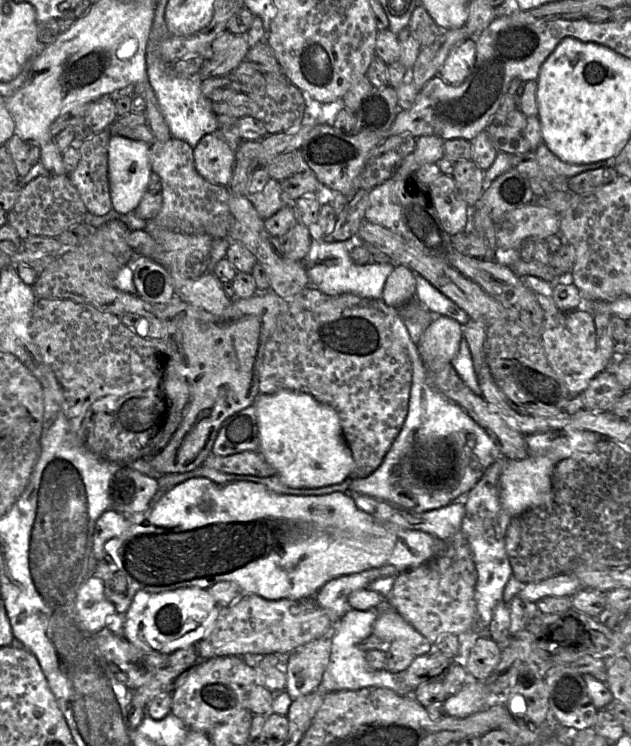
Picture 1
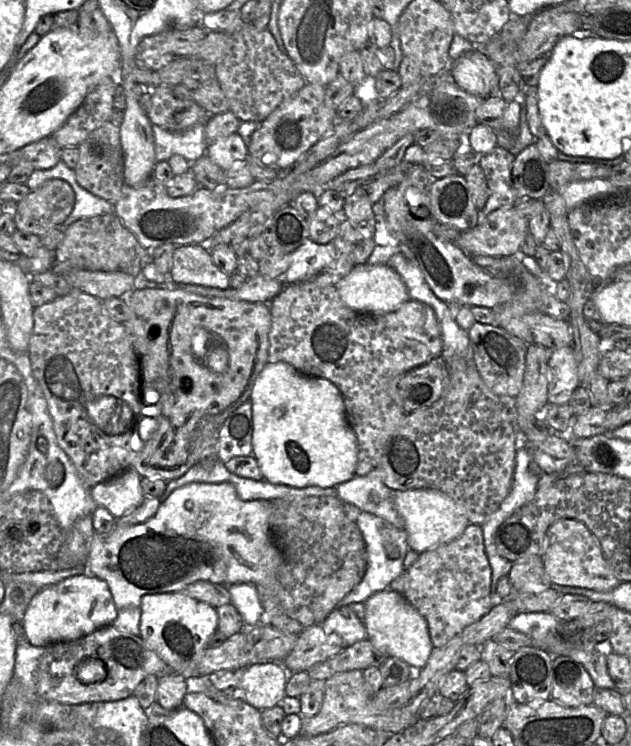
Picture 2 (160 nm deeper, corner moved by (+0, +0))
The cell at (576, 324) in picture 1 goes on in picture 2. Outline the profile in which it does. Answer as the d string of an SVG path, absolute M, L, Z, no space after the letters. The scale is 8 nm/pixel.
M572 347L552 351L548 363L548 380L548 405L568 403L580 385L577 360Z

